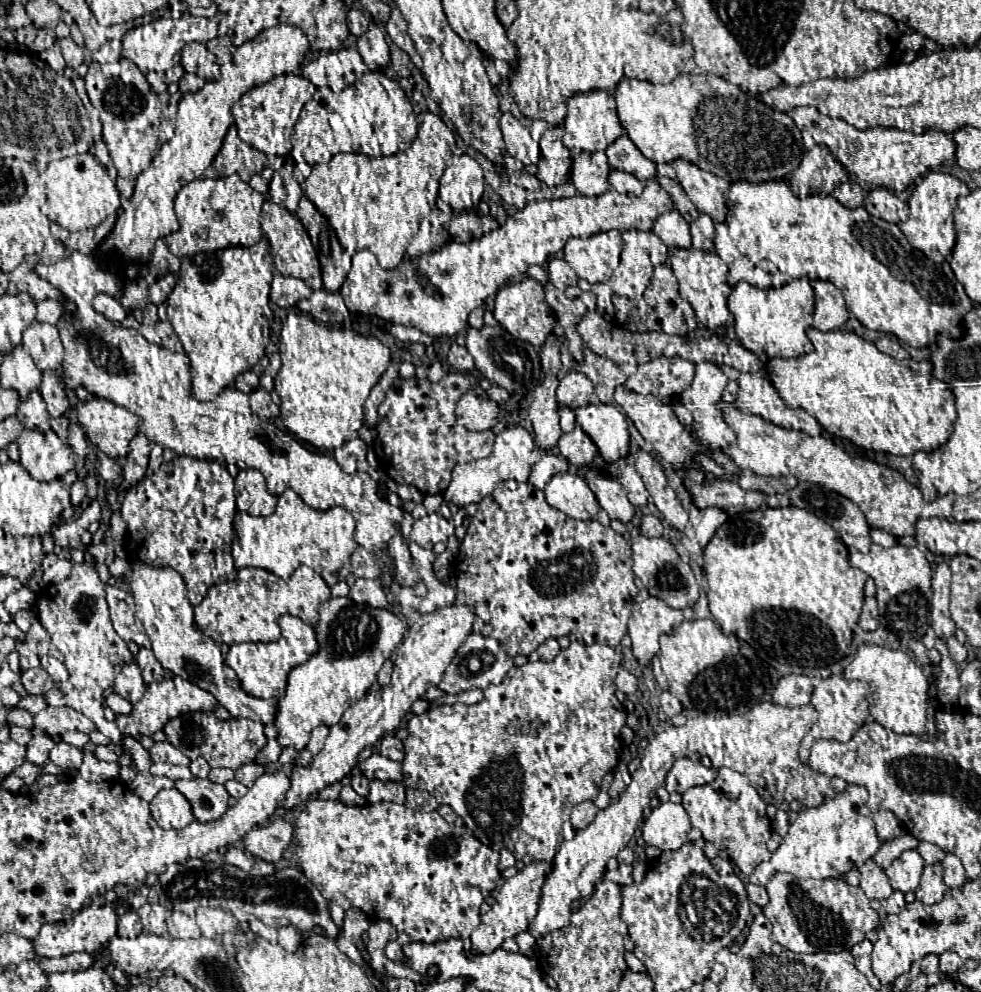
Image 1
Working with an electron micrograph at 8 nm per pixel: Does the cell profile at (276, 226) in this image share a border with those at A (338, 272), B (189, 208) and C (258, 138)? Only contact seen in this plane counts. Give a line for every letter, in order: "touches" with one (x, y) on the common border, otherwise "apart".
A: touches (313, 248)
B: touches (259, 219)
C: apart

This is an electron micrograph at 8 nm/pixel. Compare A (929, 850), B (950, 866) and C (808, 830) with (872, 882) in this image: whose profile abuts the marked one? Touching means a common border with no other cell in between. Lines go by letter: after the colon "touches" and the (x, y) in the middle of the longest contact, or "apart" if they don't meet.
A: apart
B: apart
C: touches (865, 862)

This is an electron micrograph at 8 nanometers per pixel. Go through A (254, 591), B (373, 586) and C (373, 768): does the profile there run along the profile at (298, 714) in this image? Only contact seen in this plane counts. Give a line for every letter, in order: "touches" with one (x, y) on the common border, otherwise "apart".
A: touches (318, 611)
B: touches (367, 603)
C: apart

